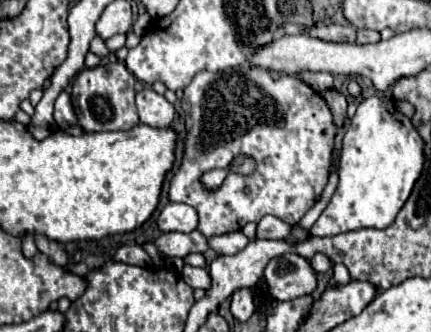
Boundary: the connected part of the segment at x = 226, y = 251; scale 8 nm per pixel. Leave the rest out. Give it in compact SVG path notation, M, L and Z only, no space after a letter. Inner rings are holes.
M234 231L234 233L226 233L226 235L218 235L218 237L210 237L208 245L222 255L234 255L238 251L242 251L248 245L248 237L242 231Z

